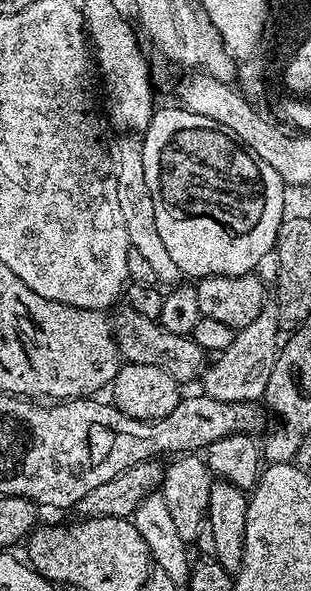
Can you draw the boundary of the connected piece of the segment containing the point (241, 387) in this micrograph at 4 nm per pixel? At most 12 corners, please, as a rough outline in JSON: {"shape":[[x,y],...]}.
{"shape":[[267,303],[199,384],[223,403],[261,401],[281,320]]}

